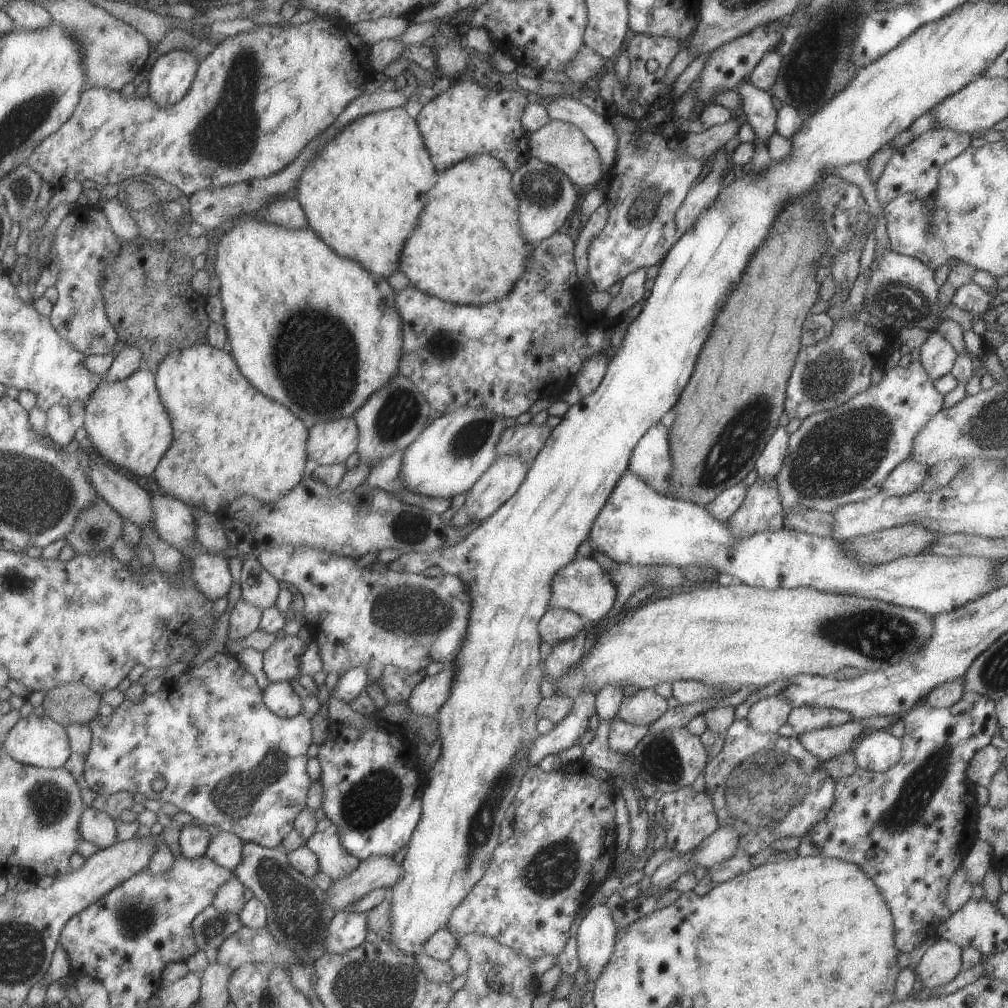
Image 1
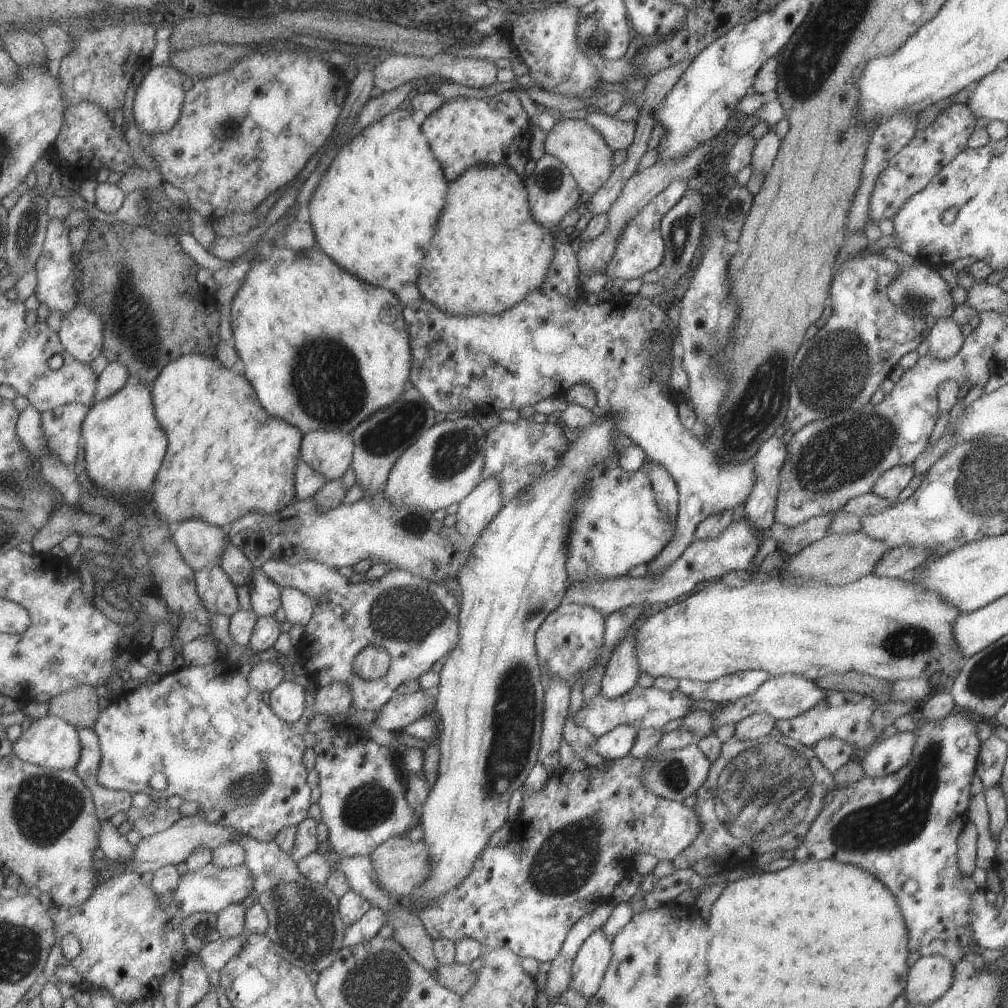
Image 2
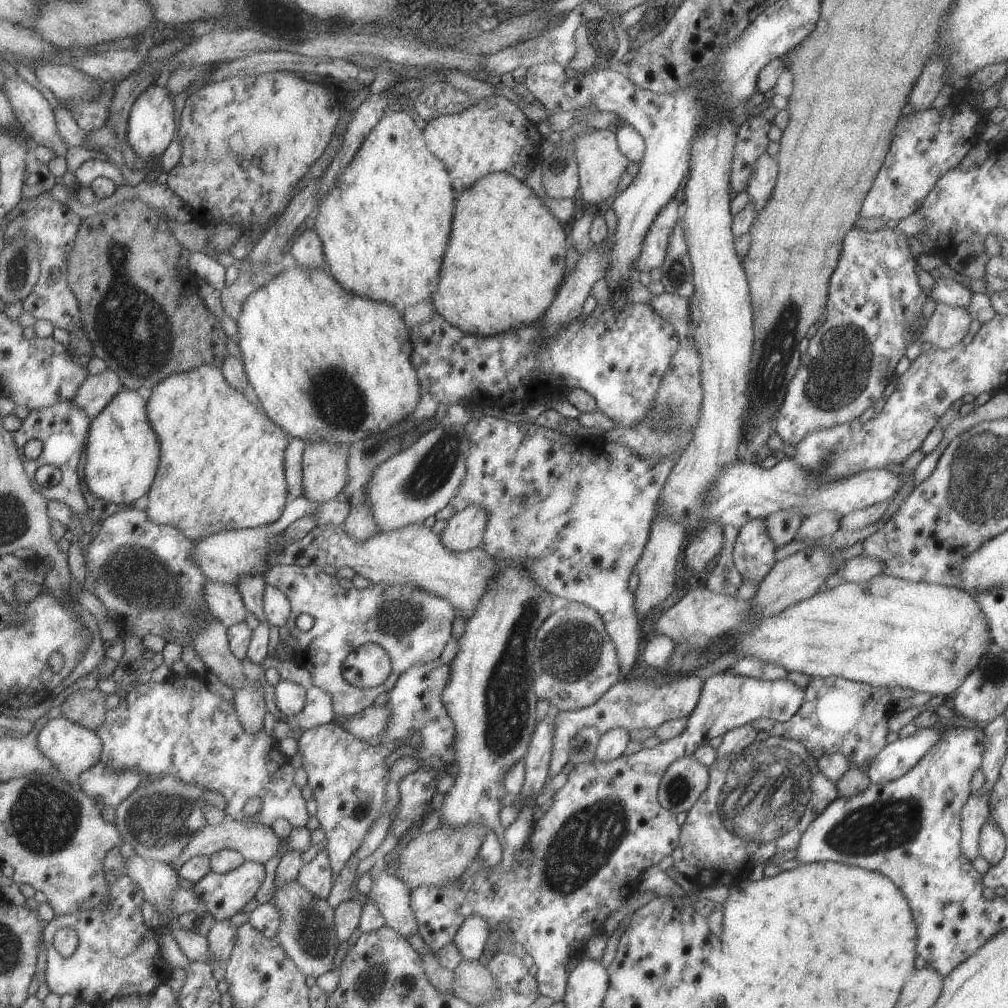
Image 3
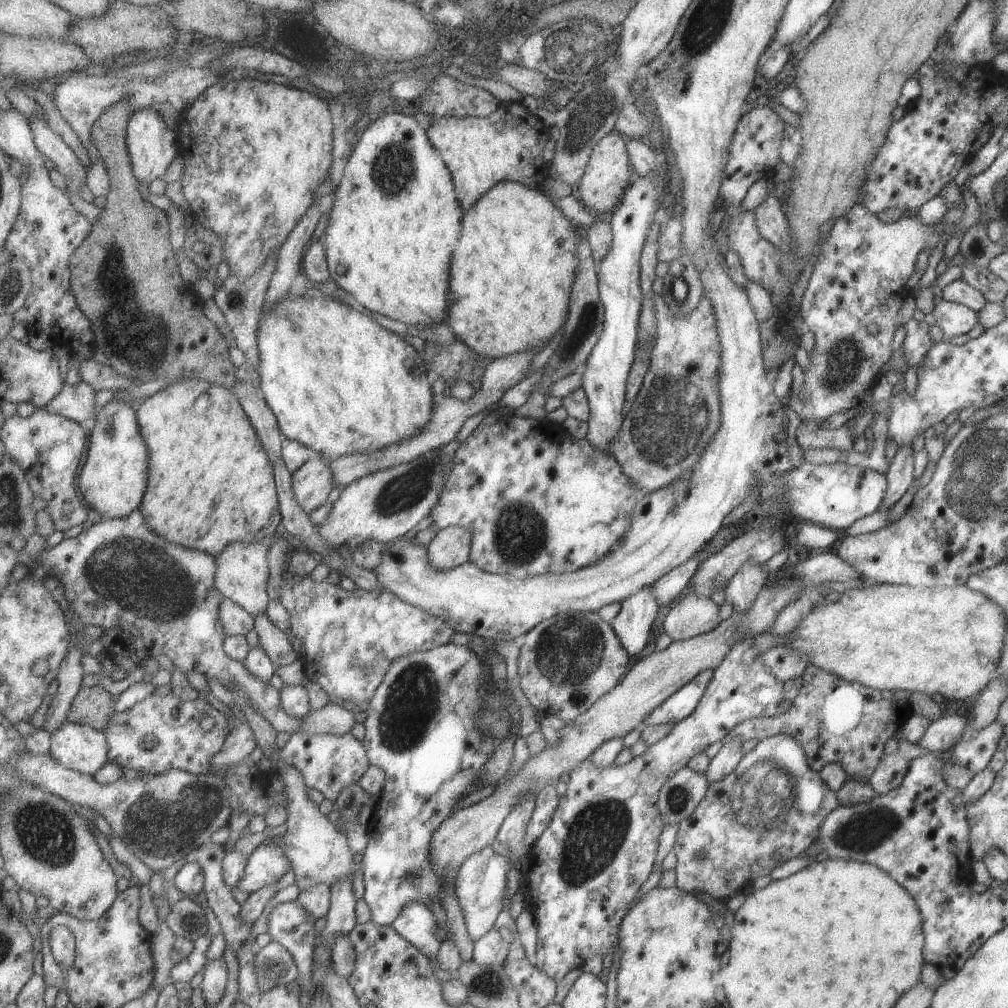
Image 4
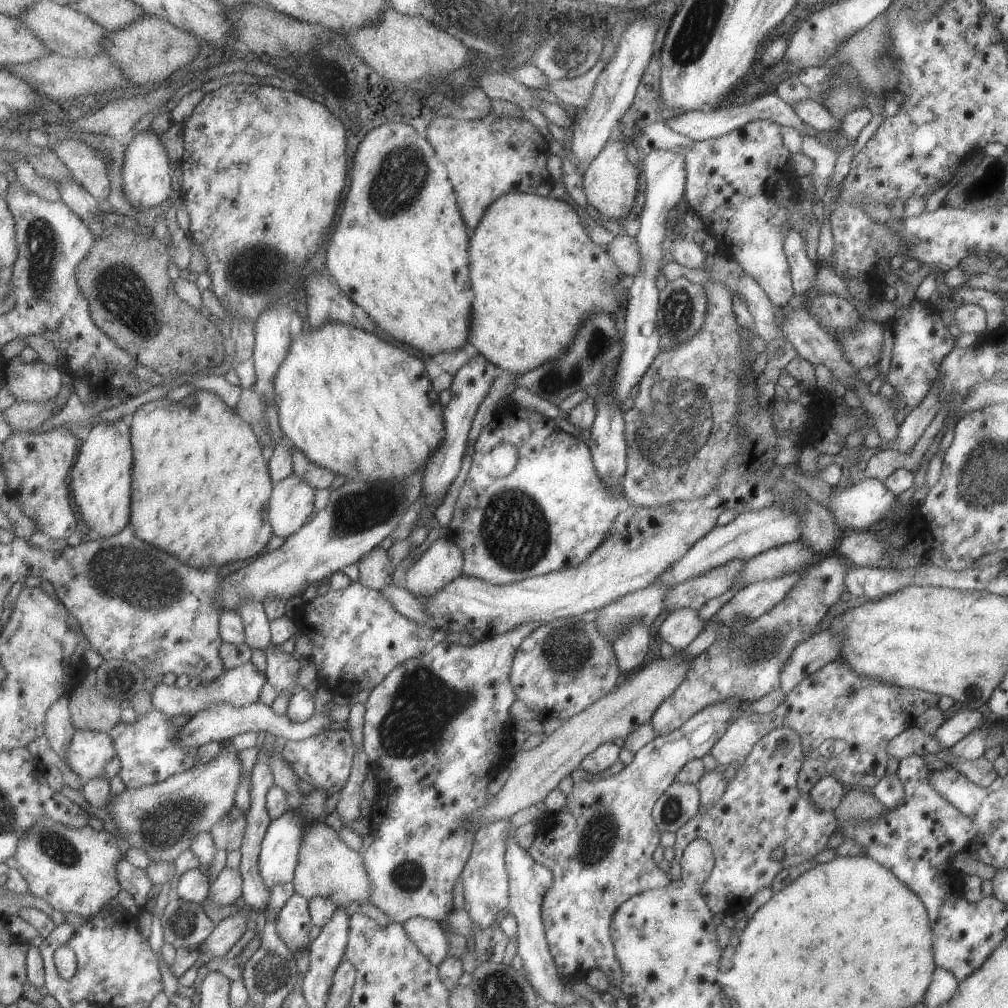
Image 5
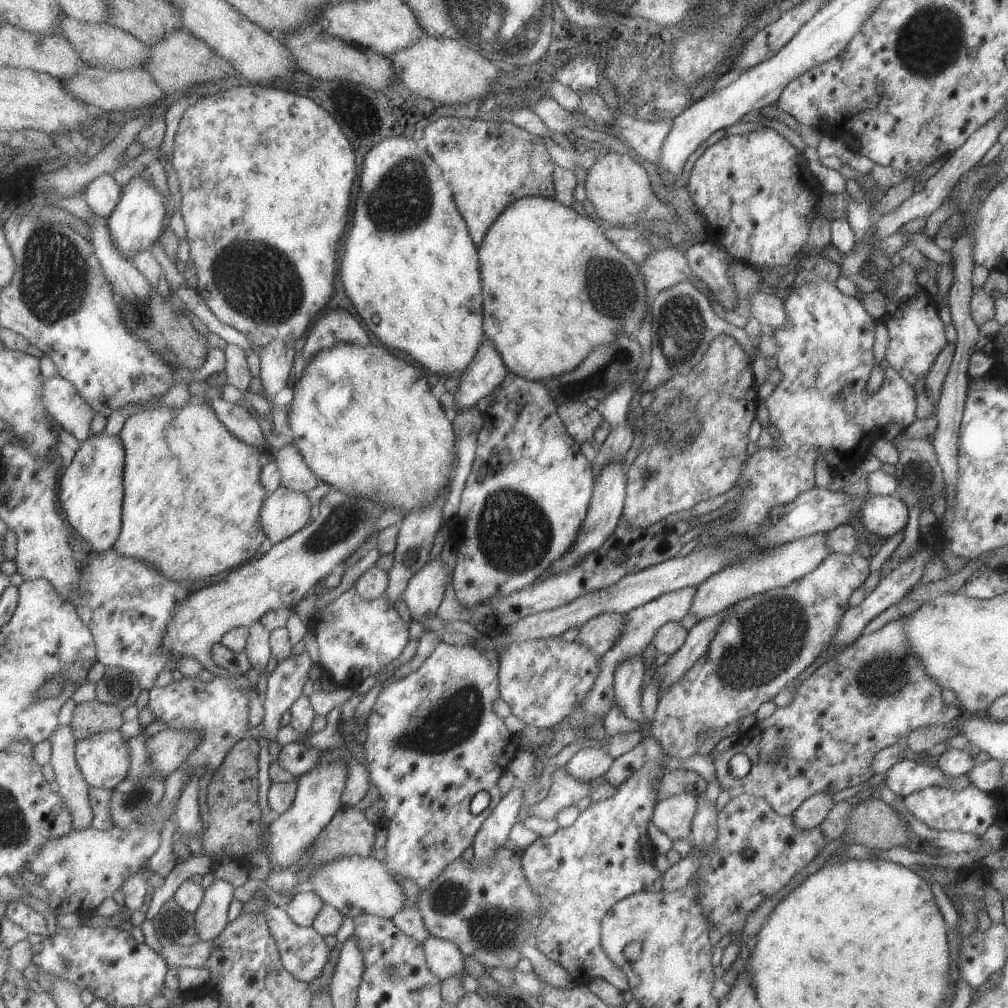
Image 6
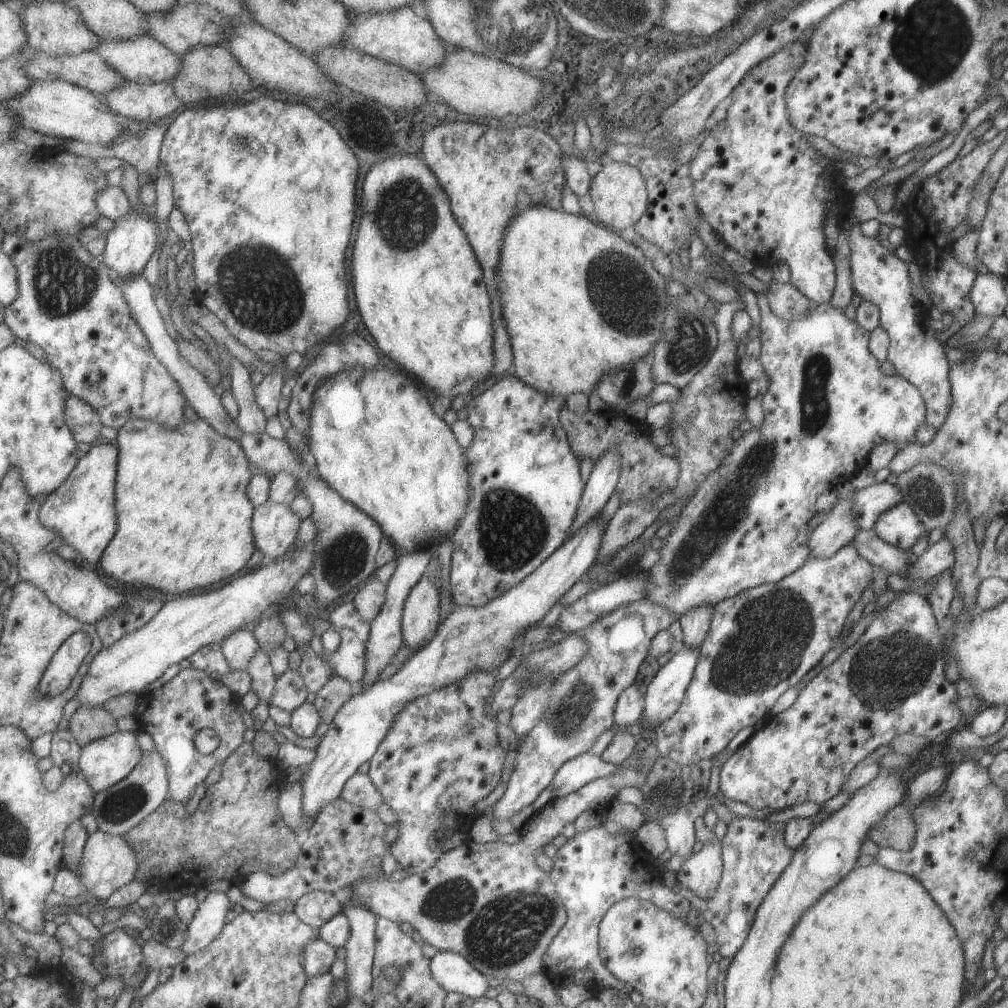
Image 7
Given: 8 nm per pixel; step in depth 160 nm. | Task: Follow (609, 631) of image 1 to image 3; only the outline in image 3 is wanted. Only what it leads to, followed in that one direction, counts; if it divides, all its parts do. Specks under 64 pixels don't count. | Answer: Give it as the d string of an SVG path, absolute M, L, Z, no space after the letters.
M883 573L873 575L869 580L861 582L842 582L835 586L833 589L826 592L815 593L808 599L796 602L789 608L782 610L779 614L761 619L757 625L751 625L748 622L749 614L746 612L750 600L737 601L734 596L714 594L705 589L704 586L690 587L680 600L677 600L655 622L656 634L664 634L667 638L670 638L675 645L689 645L694 649L712 649L716 648L716 642L718 638L725 633L733 633L736 636L736 640L733 645L730 645L727 649L717 649L718 656L721 656L724 652L734 651L738 649L743 653L743 657L755 657L765 662L770 662L773 665L780 664L785 671L797 671L807 674L808 677L841 677L850 681L857 681L860 683L867 683L875 687L893 687L901 686L901 688L911 688L917 692L927 692L931 696L951 696L955 693L955 688L963 682L963 678L969 674L969 670L973 670L977 666L977 662L981 660L981 656L985 656L985 652L989 650L989 644L991 637L989 634L988 624L985 616L981 614L979 610L979 604L974 599L973 595L959 590L957 587L946 587L945 585L926 583L926 582L913 582L907 581L893 576L884 575Z

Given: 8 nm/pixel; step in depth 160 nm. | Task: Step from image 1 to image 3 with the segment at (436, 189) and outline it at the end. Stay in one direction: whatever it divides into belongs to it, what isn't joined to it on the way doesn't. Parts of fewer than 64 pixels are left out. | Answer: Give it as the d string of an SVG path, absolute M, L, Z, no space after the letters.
M506 172L489 173L487 177L483 177L473 186L473 190L467 190L457 200L457 222L453 228L453 242L449 244L449 254L445 258L445 270L441 272L441 290L437 290L437 298L434 298L433 304L439 315L443 315L450 323L453 323L453 326L462 328L466 333L489 338L537 323L538 319L550 308L557 291L563 284L565 278L563 260L565 260L565 250L568 247L568 238L563 233L563 226L560 222L551 215L533 189L523 183Z

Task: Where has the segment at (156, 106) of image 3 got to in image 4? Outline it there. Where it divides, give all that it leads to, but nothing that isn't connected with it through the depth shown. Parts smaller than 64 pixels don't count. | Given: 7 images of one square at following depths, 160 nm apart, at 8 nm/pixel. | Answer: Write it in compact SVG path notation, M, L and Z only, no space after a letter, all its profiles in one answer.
M157 107L153 109L143 109L131 116L128 126L127 146L132 160L132 169L136 179L146 183L147 186L153 180L163 178L171 166L171 162L177 156L177 136L175 130L169 130L165 120L156 112Z

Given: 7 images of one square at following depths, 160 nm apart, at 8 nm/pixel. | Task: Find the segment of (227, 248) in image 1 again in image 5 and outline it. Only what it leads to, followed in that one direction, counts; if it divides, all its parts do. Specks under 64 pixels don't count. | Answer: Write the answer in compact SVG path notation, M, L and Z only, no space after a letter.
M328 322L320 329L310 327L308 332L301 330L273 382L275 404L278 409L282 431L292 440L297 448L300 448L307 455L309 460L312 460L319 466L332 470L336 475L341 474L341 476L345 476L347 478L346 482L399 481L403 483L418 471L427 470L428 462L436 450L444 444L446 437L445 406L441 405L441 400L439 400L440 391L433 388L424 362L421 358L413 356L411 352L407 352L405 348L397 348L397 346L381 340L375 334L363 331L362 328L356 329L348 324Z

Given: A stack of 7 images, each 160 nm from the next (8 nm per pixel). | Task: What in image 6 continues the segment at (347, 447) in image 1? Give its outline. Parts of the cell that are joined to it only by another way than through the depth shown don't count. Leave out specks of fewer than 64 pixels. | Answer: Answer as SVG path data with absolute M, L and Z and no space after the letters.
M281 486L265 499L261 522L269 540L280 543L311 522L309 498L305 493Z

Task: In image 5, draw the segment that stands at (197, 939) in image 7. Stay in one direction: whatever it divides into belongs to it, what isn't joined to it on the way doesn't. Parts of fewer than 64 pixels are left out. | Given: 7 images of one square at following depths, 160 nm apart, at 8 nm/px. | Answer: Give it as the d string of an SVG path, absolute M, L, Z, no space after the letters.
M224 867L211 885L208 899L215 906L229 906L241 896L244 896L244 878L239 867Z

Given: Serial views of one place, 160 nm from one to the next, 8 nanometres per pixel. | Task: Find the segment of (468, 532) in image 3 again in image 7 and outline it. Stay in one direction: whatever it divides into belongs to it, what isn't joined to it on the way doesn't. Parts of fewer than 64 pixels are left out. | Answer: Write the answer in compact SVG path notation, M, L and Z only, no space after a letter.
M425 576L408 596L403 617L403 642L417 654L440 628L441 594Z

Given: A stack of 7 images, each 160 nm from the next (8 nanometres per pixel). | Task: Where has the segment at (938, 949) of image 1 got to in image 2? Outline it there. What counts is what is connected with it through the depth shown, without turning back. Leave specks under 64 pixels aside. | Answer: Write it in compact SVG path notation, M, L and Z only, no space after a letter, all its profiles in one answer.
M939 954L920 956L908 968L905 998L908 1004L931 1005L949 990L953 982L953 964Z

